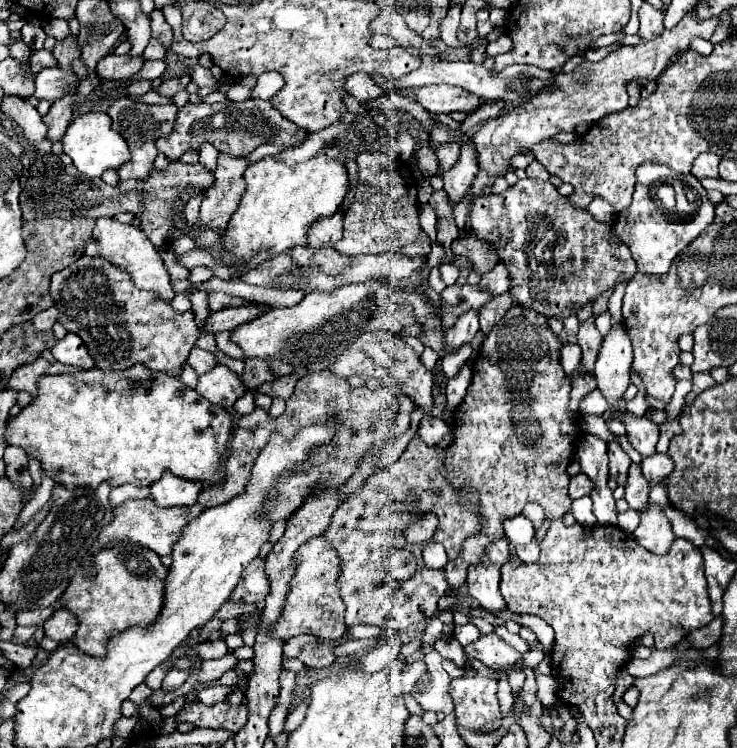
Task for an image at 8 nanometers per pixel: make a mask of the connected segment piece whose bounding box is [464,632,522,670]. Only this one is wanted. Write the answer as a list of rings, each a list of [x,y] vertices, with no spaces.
[[[494,632],[492,634],[480,634],[480,638],[468,646],[464,646],[464,652],[472,660],[480,660],[482,664],[490,668],[504,668],[504,666],[516,666],[522,656],[512,646],[508,646],[504,640],[500,640]]]

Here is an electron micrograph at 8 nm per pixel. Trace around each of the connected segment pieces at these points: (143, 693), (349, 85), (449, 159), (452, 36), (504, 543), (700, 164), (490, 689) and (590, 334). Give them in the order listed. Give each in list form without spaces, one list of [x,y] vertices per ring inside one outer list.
[[[140,684],[140,686],[136,686],[134,690],[132,690],[132,694],[130,694],[130,700],[134,702],[134,704],[138,704],[138,706],[142,706],[146,700],[148,700],[148,696],[152,694],[152,690],[146,686],[146,684]]]
[[[357,72],[349,76],[344,87],[358,101],[367,101],[384,94],[384,91],[365,72]]]
[[[456,142],[442,144],[436,150],[436,156],[438,156],[438,174],[444,174],[446,170],[450,170],[456,164],[456,160],[460,156],[460,146]]]
[[[450,2],[448,4],[448,14],[440,22],[440,38],[450,46],[450,48],[462,48],[462,44],[456,38],[456,30],[460,26],[460,14],[462,14],[462,4]]]
[[[500,538],[498,542],[490,544],[484,556],[468,568],[468,592],[472,598],[480,602],[486,612],[500,612],[506,610],[504,598],[500,594],[500,568],[508,562],[508,538]]]
[[[700,154],[700,158],[694,160],[690,174],[696,176],[698,180],[718,178],[718,164],[720,164],[720,158],[716,158],[716,154]]]
[[[462,676],[450,682],[450,696],[454,702],[454,712],[456,718],[462,726],[470,728],[470,730],[478,730],[480,726],[484,726],[486,722],[496,722],[500,720],[500,706],[498,706],[498,682],[494,682],[488,676]]]
[[[594,316],[580,324],[576,344],[582,348],[582,366],[578,368],[578,372],[580,374],[594,374],[594,362],[596,362],[598,350],[602,346],[602,336],[594,326]]]

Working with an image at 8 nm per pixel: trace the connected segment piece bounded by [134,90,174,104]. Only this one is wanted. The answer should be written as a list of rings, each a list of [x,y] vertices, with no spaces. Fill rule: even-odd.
[[[156,90],[140,96],[140,98],[134,98],[134,100],[140,100],[140,102],[146,102],[146,104],[174,104],[172,98],[162,98]]]

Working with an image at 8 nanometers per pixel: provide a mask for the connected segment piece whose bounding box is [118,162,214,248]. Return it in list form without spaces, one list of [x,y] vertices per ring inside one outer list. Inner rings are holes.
[[[170,162],[170,168],[166,170],[154,170],[150,172],[150,176],[146,180],[126,180],[118,184],[118,194],[124,192],[140,192],[144,196],[144,210],[140,214],[142,220],[142,230],[146,232],[146,236],[150,238],[150,242],[156,248],[162,248],[168,244],[168,236],[170,232],[176,228],[174,226],[174,214],[176,214],[176,206],[180,204],[180,194],[188,188],[204,188],[208,190],[214,182],[214,174],[204,170],[204,166],[200,164],[182,164],[182,162]]]

